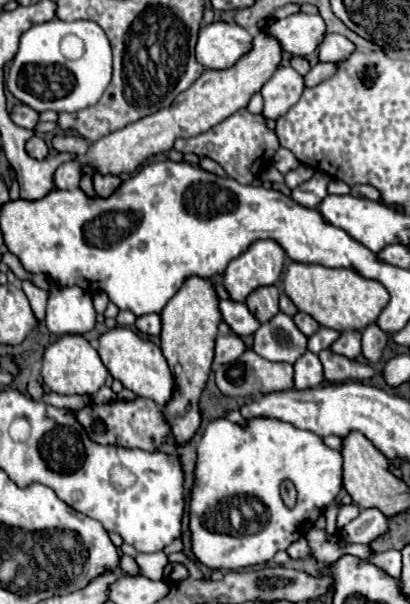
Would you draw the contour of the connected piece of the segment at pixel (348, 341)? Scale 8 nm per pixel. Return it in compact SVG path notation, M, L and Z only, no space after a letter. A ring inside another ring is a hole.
M348 330L342 332L340 338L332 344L336 354L342 354L346 358L358 358L362 354L362 346L360 346L360 330Z

